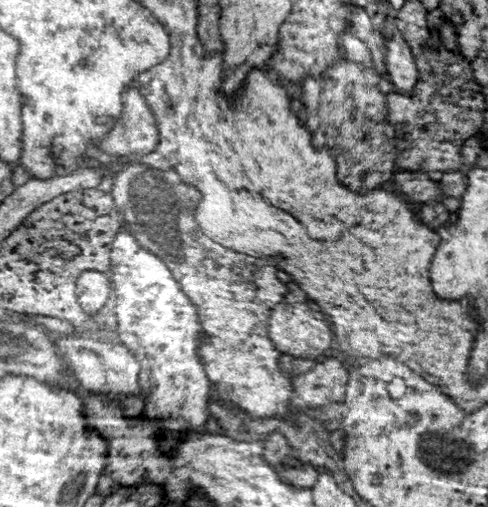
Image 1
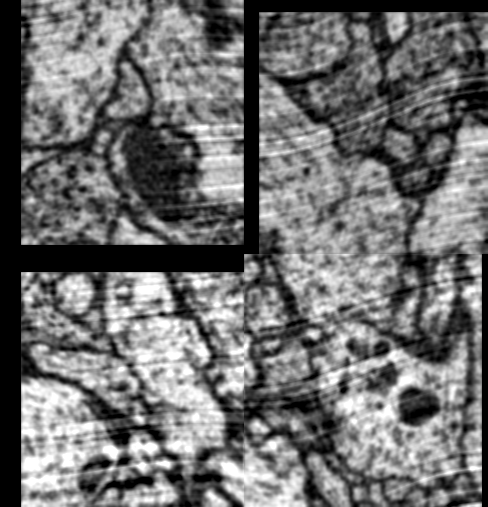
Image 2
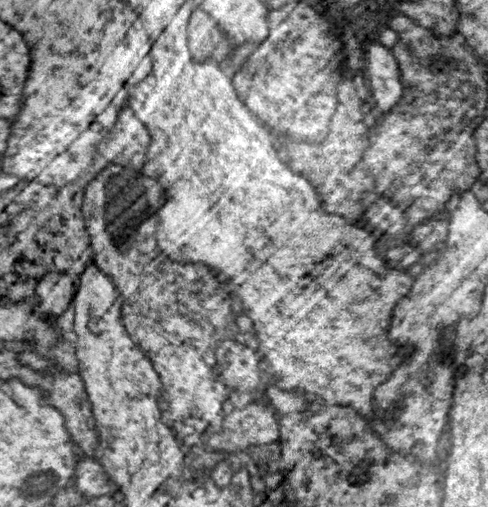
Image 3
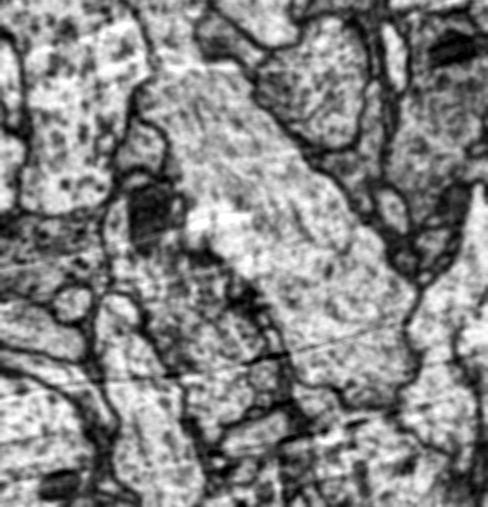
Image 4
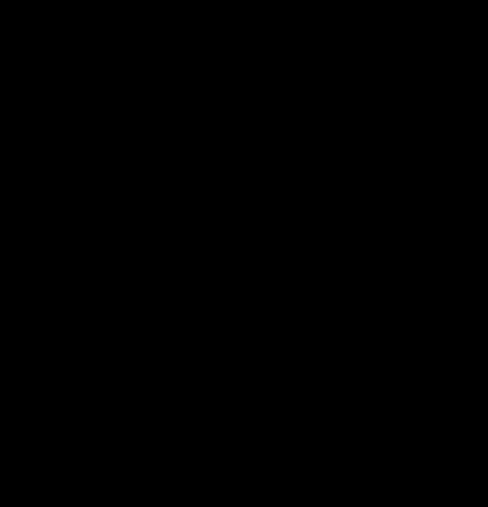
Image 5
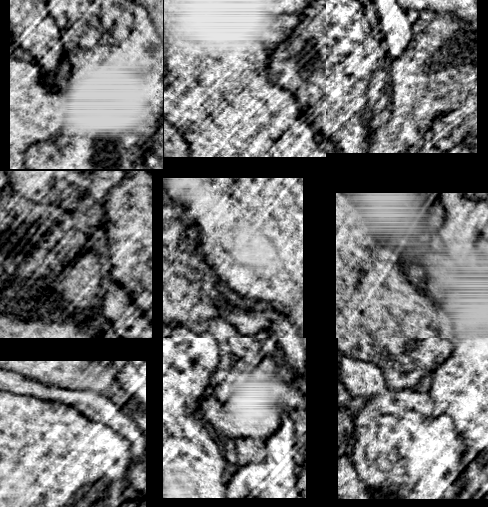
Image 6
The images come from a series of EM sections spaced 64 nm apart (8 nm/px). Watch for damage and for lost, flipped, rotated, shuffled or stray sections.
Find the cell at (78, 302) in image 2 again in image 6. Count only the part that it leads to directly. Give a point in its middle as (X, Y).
(81, 282)

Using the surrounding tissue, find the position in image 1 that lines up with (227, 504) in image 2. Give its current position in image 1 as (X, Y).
(205, 494)

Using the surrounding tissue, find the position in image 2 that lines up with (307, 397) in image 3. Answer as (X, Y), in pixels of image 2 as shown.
(328, 321)

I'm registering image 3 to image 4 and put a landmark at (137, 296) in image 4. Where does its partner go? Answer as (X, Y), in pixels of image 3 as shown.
(114, 277)

